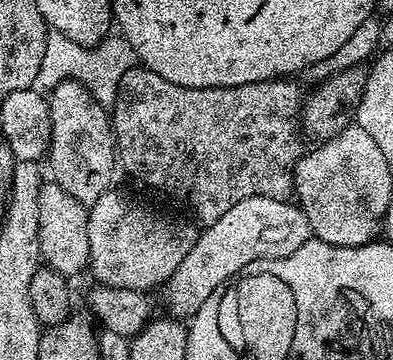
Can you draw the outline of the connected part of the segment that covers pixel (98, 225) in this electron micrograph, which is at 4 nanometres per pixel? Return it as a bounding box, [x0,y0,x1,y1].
[88,190,200,290]

